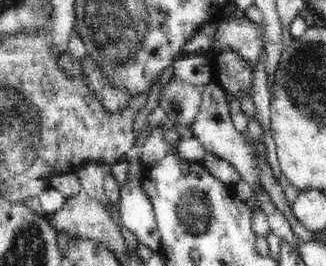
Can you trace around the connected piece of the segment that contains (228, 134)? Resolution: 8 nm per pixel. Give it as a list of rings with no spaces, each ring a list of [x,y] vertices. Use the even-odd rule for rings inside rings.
[[[210,81],[207,86],[203,86],[203,99],[200,104],[199,112],[196,114],[195,121],[191,123],[190,131],[208,152],[212,152],[227,161],[238,172],[238,175],[252,189],[262,187],[260,182],[260,167],[254,148],[246,142],[244,133],[234,128],[234,123],[230,119],[229,100],[227,93],[215,83]]]

